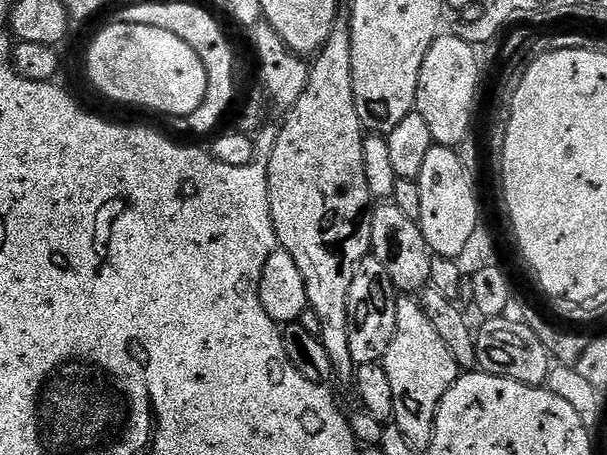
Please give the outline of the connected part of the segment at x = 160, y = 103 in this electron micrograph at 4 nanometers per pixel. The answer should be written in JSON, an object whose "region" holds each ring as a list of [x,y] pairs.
{"region":[[[123,21],[113,24],[95,35],[86,53],[86,69],[90,72],[90,81],[104,96],[114,101],[123,101],[126,105],[143,105],[146,109],[167,113],[175,119],[187,117],[196,111],[196,107],[200,107],[200,103],[204,103],[204,95],[208,91],[208,75],[204,71],[204,63],[200,63],[200,55],[196,55],[196,51],[192,51],[184,39],[160,27],[129,25]]]}

